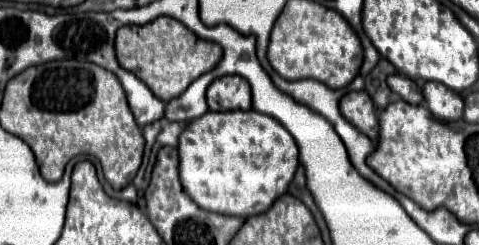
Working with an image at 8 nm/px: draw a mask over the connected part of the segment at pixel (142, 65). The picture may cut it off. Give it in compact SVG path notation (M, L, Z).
M157 17L145 25L127 25L117 31L115 55L123 69L135 73L155 97L171 101L181 95L199 75L211 71L221 59L221 47L217 43L199 39L183 23L173 17Z

